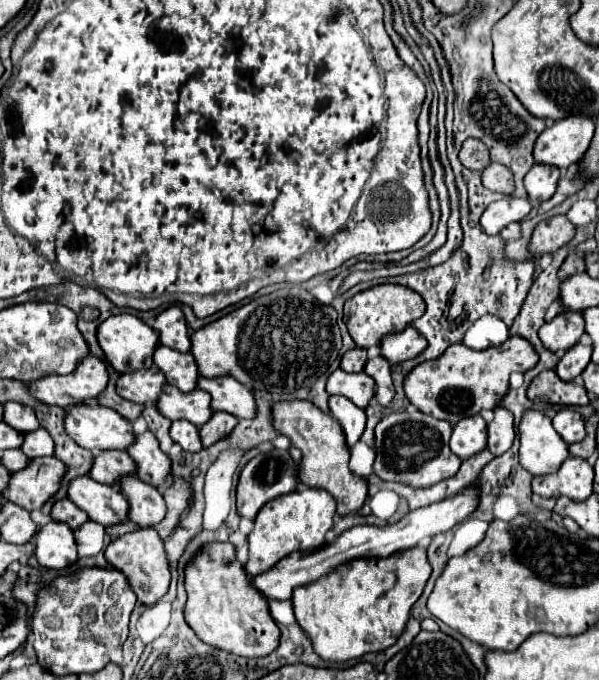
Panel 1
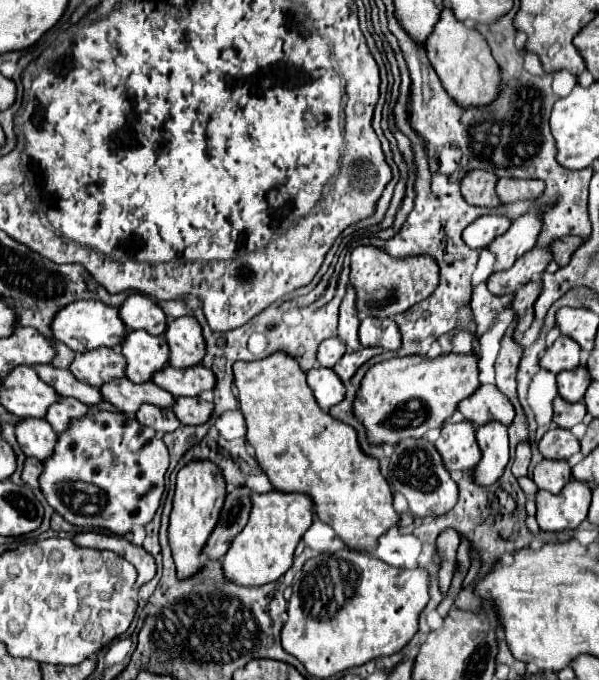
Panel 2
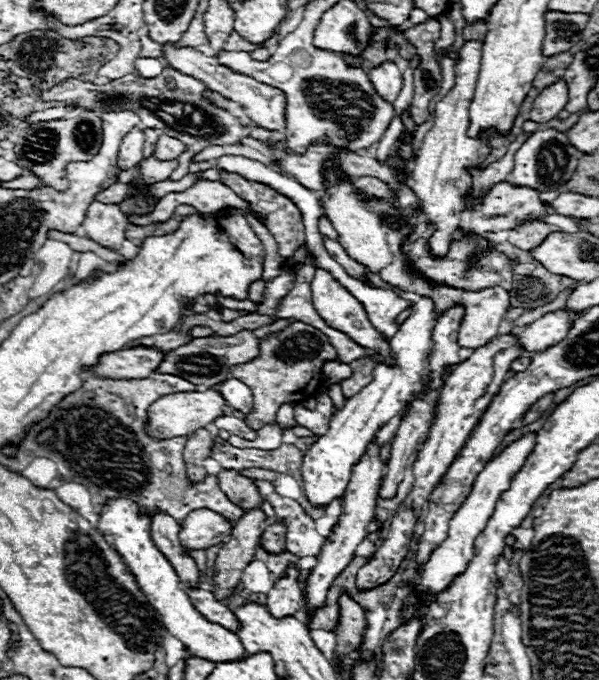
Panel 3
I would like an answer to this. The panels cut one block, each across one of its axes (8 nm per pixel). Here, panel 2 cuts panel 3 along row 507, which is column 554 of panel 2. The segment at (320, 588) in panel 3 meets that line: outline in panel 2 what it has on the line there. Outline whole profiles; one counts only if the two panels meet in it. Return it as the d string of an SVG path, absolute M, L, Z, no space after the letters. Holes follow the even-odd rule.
M558 336L556 342L540 358L540 366L552 374L562 370L574 370L580 364L580 346L566 336Z

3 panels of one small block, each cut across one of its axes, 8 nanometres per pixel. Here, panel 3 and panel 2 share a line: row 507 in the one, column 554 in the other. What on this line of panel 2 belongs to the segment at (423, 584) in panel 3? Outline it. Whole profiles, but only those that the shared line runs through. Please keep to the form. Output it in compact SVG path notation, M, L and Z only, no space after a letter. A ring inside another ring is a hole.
M542 460L534 468L532 476L538 490L548 490L552 494L558 494L566 482L572 480L572 472L566 460Z

